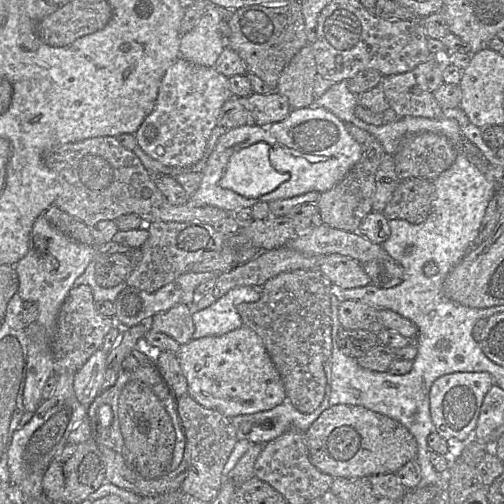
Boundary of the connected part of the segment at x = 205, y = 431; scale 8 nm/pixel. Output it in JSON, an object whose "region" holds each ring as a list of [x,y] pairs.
{"region":[[[188,394],[178,398],[177,411],[186,438],[183,459],[187,461],[187,475],[180,490],[210,503],[216,498],[223,484],[222,472],[238,441],[237,430],[231,418],[201,406]]]}

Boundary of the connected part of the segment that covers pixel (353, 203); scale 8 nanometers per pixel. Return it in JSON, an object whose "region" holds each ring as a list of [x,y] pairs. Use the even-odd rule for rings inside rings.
{"region":[[[344,123],[346,131],[356,140],[361,148],[361,157],[347,174],[330,190],[320,194],[317,206],[320,222],[346,232],[358,232],[363,218],[372,211],[372,199],[375,191],[377,169],[386,153],[381,143],[368,131],[352,123]]]}

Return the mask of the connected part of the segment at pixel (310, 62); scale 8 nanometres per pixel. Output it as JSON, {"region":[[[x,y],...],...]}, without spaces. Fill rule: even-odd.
{"region":[[[308,43],[302,49],[300,49],[300,51],[291,59],[289,64],[284,68],[280,75],[276,91],[288,100],[292,109],[313,106],[315,105],[313,88],[316,75],[316,62],[311,44]]]}

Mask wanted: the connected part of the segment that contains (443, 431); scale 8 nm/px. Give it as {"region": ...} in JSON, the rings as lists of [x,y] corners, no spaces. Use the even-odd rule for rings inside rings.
{"region":[[[453,372],[437,378],[430,389],[434,431],[448,441],[467,442],[473,435],[483,399],[493,384],[488,372]]]}

